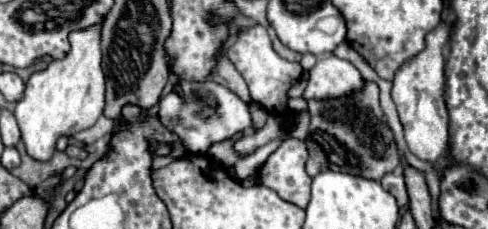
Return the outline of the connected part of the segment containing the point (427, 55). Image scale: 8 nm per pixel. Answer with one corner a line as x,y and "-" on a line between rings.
440,22
440,26
430,30
426,36
426,48
414,60
406,62
396,72
394,82
392,82
392,98
398,106
398,114
404,126
408,148
414,156
418,156
420,160
428,160
428,162
436,162
448,148
448,108
444,102
444,54
442,52
444,52
444,46
448,44
450,34
452,34
452,22

